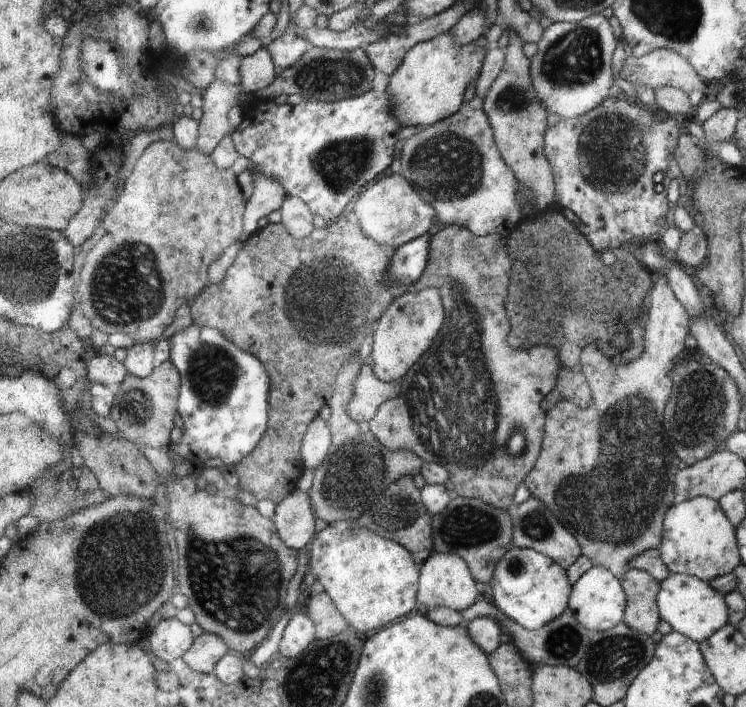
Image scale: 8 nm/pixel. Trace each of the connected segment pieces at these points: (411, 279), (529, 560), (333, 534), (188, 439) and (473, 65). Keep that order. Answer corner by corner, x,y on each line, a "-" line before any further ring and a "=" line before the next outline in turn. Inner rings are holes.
423,234
395,250
389,273
393,283
414,284
423,273
429,255
432,234
=
510,546
496,558
494,578
489,583
495,604
508,618
520,623
528,630
542,629
565,612
568,606
570,584
564,568
548,555
532,549
=
324,524
315,533
308,547
308,555
308,570
322,583
324,590
330,594
330,598
336,603
344,618
360,632
386,626
396,618
408,614
416,606
416,588
420,588
418,566
410,550
394,539
350,524
348,528
342,525
=
192,324
173,336
172,340
171,360
181,370
183,378
179,414
185,423
182,441
172,449
193,462
197,469
219,468
222,471
224,465
235,466
257,448
268,426
267,416
270,410
268,373
257,356
240,350
237,343
233,343
215,328
=
442,33
437,37
431,38
423,43
416,43
405,55
401,65
397,70
390,76
389,85
386,88
386,92
393,98
393,113
398,115
398,118
402,119
403,123
406,123
407,126
429,126
434,125
438,121
442,121
445,118
452,117
458,109
461,108
462,104
465,102
465,90
470,83
474,83
480,72
482,70
483,62
485,60
485,52
487,48
479,47
476,43
462,44
457,41
457,38
452,33

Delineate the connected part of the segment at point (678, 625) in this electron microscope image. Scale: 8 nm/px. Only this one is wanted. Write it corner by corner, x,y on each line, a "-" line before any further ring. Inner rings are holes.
669,573
662,581
661,592
657,594
657,606
661,610
662,620
668,622
673,631
699,643
712,637
730,622
726,598
709,583
694,575

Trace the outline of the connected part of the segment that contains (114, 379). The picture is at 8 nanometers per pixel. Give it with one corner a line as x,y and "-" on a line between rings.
93,353
89,362
89,380
92,384
102,383
117,389
131,374
127,364
114,356

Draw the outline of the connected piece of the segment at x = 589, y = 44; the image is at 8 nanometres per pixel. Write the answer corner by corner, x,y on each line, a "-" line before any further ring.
602,14
590,15
579,23
560,21
543,30
536,54
529,59
532,88
548,114
573,119
602,105
608,96
612,78
612,52
616,38
610,22

